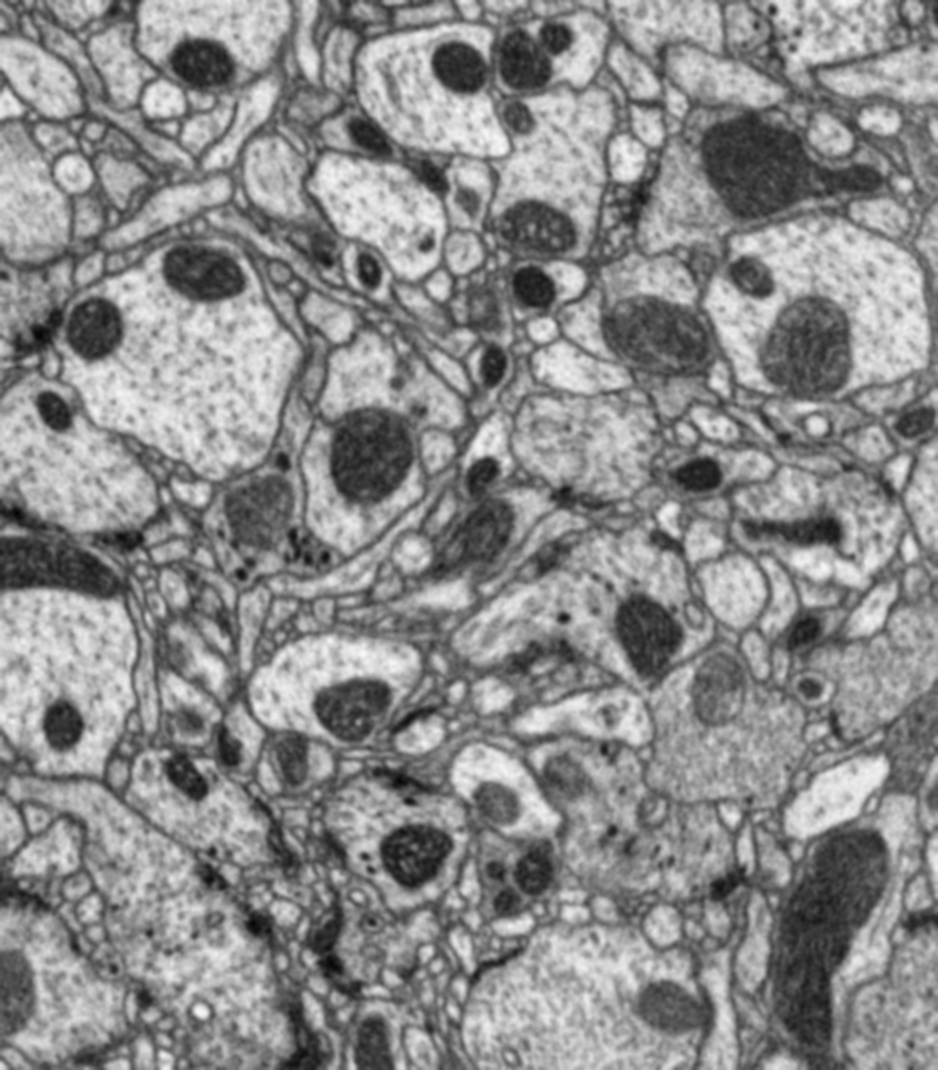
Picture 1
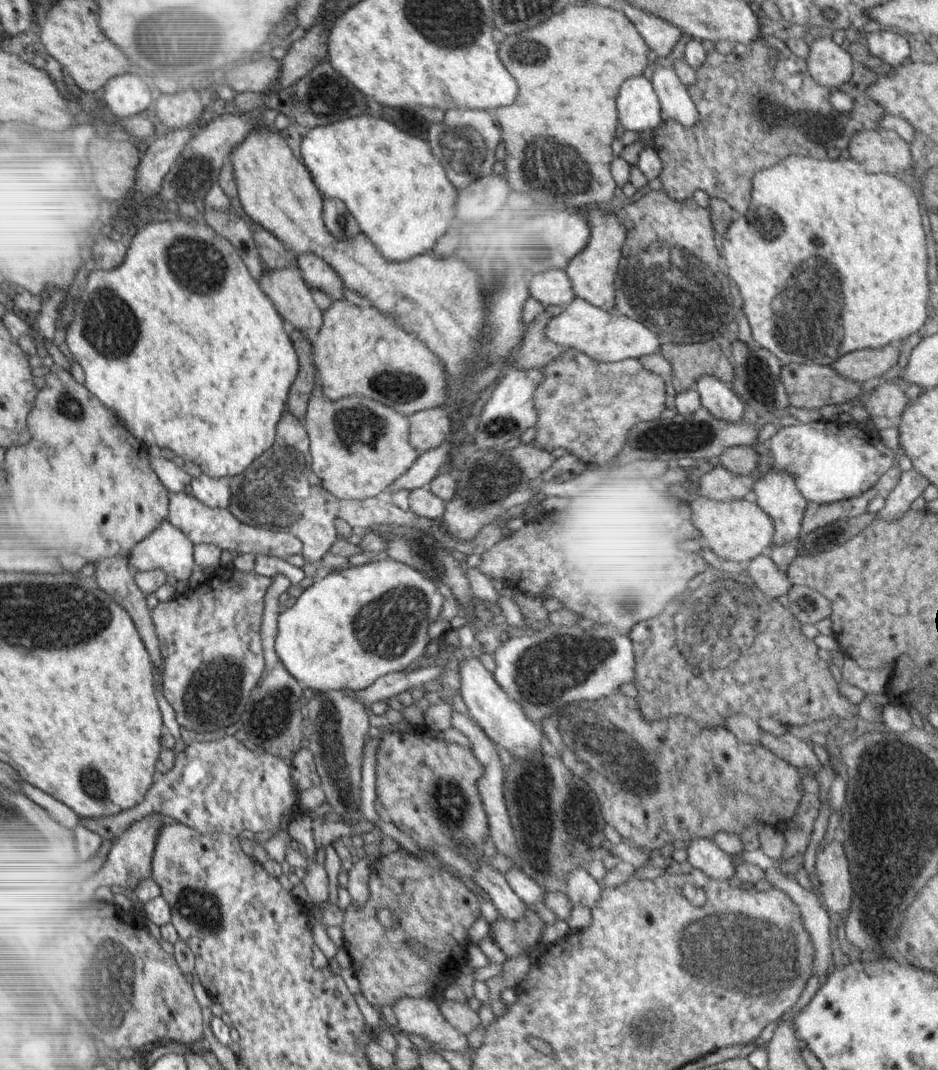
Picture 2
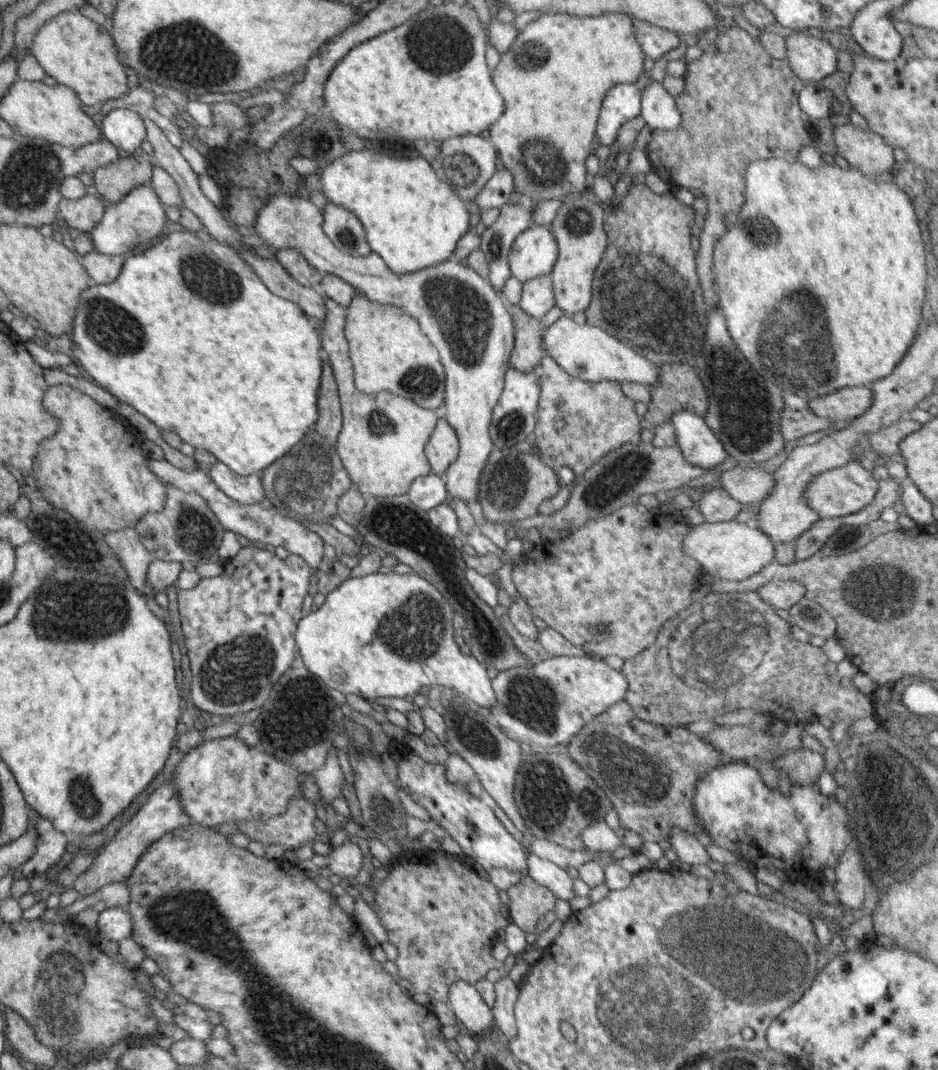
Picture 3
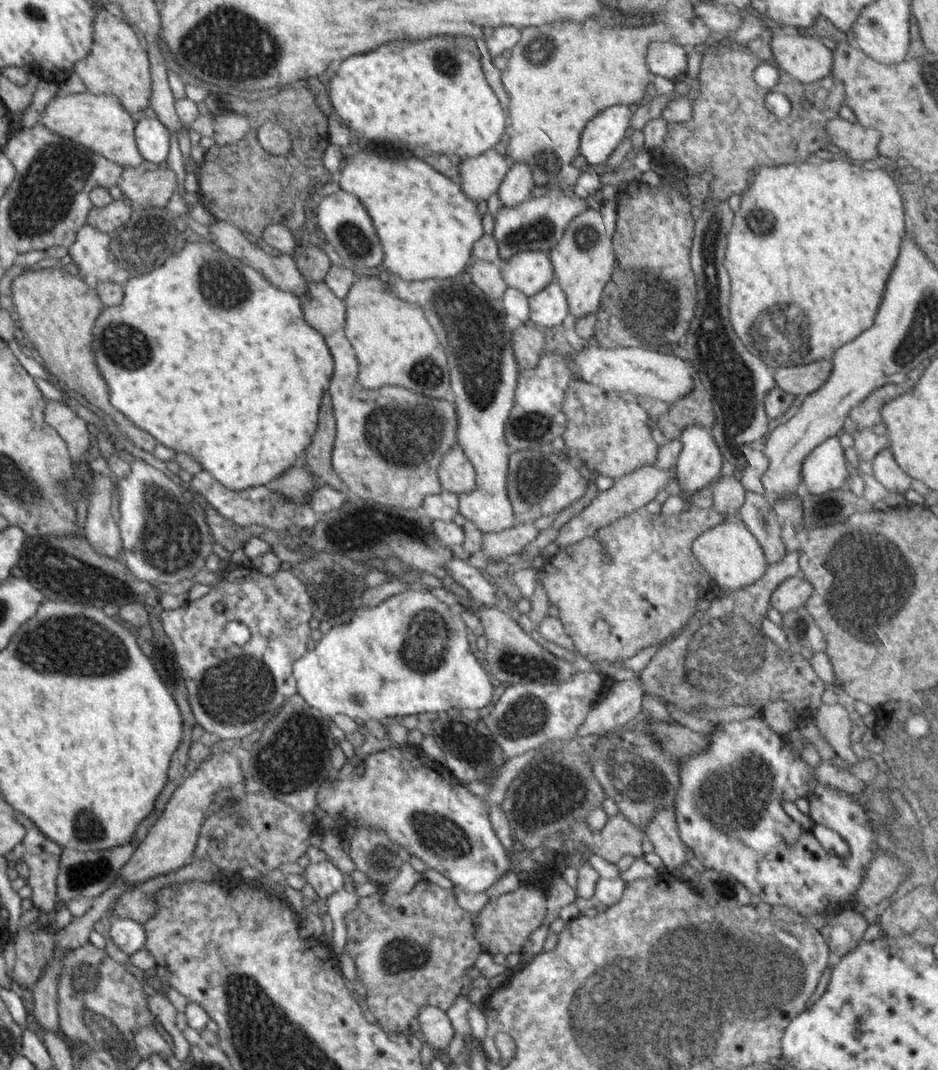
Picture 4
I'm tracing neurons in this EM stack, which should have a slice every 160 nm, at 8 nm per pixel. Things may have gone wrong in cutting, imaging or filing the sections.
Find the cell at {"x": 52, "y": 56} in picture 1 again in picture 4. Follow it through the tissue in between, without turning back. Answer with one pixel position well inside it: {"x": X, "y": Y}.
{"x": 99, "y": 121}

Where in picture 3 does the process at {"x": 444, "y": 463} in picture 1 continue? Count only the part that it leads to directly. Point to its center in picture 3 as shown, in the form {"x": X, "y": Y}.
{"x": 443, "y": 449}

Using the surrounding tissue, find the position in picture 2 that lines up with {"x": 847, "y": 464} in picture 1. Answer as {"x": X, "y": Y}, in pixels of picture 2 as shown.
{"x": 848, "y": 415}

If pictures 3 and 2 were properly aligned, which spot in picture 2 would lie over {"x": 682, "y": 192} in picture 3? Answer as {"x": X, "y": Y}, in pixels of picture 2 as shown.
{"x": 699, "y": 191}

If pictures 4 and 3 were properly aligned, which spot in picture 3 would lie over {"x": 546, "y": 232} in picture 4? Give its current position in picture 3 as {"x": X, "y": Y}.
{"x": 536, "y": 216}

